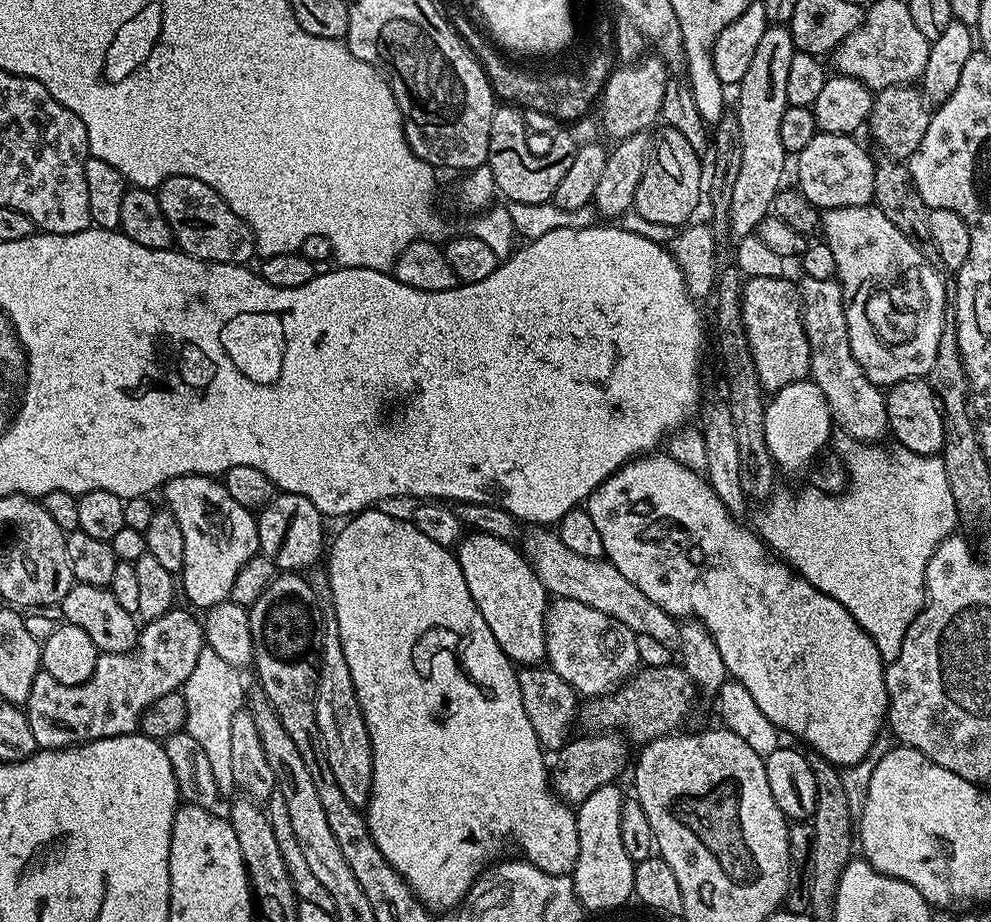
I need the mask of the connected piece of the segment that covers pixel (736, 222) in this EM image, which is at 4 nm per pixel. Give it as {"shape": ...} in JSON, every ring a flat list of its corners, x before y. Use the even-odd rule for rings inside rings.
{"shape":[[770,24,762,34,753,61,737,87,738,108,734,115,738,118,742,137,742,165,738,180,734,182,728,215,728,236,733,241,741,240,755,233,773,204,773,198,780,191,784,176,784,166,788,153,782,146,782,114,789,105,786,87,789,81,790,63,795,52,793,38,787,25]]}

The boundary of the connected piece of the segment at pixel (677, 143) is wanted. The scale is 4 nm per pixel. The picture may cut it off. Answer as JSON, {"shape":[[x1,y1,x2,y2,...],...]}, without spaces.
{"shape":[[667,126,657,127,652,136,648,165,636,191,634,211,649,222,662,226,676,228,687,225,695,217,692,215,700,204,700,160,701,153,696,152,694,146,686,142,685,136,678,134,678,130]]}

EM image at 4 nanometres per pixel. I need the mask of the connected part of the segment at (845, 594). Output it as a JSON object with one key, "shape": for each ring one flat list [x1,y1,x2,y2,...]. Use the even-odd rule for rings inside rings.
{"shape":[[837,435,834,440,834,450,844,459,844,465,848,471,848,487,839,494,823,492,821,488,815,486,807,486,808,488,802,489,797,496,792,492,777,491,763,505,764,513,760,516,758,535,775,555,794,569,797,576,806,578,806,582,810,582,810,586,822,590,822,594,830,594,830,598,842,602,842,606,846,606,846,610,850,610,850,614,854,614,854,622,858,622,858,626,862,626,862,630,866,630,866,634,870,634,874,646,878,646,878,654,881,658,885,662,891,662,898,658,898,654,902,654,902,642,906,638,906,630,926,603,924,586,926,566,930,562,934,550,938,550,940,543,957,531,958,517,954,494,950,494,950,478,946,478,946,466,940,456,923,456,899,446,892,446,892,449,883,448,884,446,880,442,865,442,855,440,852,436]]}

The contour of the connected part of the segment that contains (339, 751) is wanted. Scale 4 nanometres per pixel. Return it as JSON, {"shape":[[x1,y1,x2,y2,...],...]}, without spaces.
{"shape":[[331,606,324,608,324,637,320,651,320,669,316,675,314,718,318,722,318,734,322,738,326,762,330,762,334,779,342,789,342,794,346,794,346,802,355,808,367,809,374,778,372,743,366,722,362,718,362,710,358,706,358,694,354,690,354,678,350,678,346,654,342,654,336,609]]}

